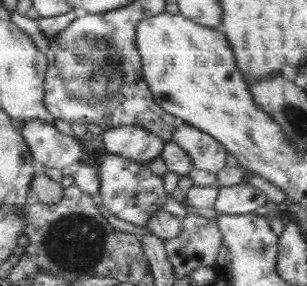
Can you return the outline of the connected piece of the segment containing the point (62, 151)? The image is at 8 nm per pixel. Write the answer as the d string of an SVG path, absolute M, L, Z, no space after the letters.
M39 119L25 122L22 132L39 167L66 168L84 156L85 148L76 136L62 134L52 123Z

